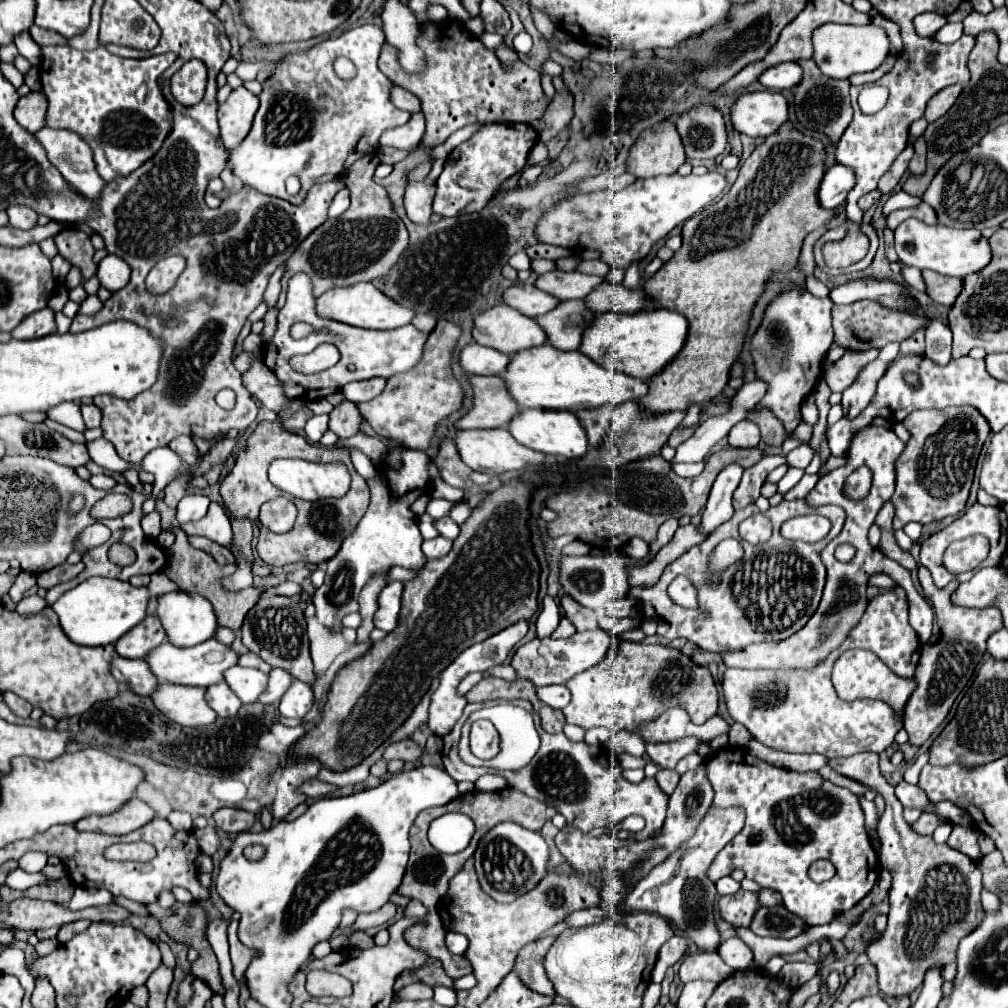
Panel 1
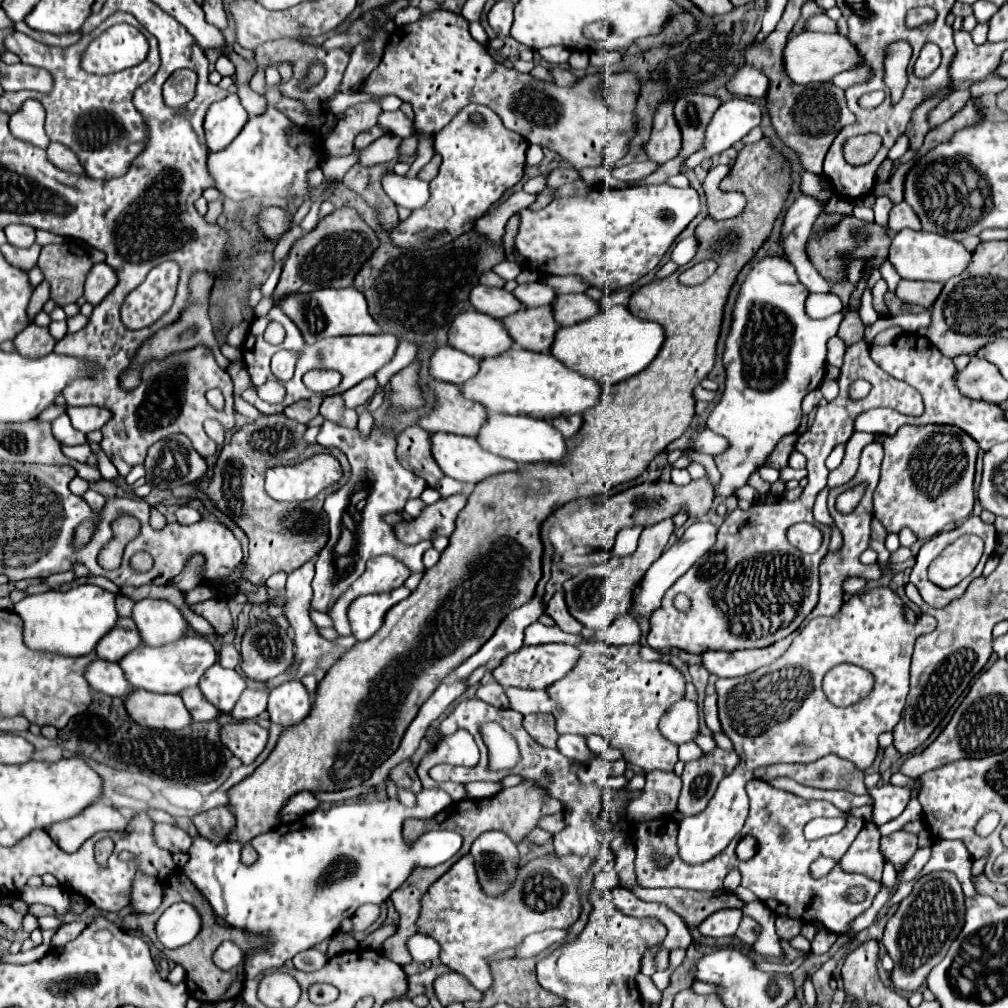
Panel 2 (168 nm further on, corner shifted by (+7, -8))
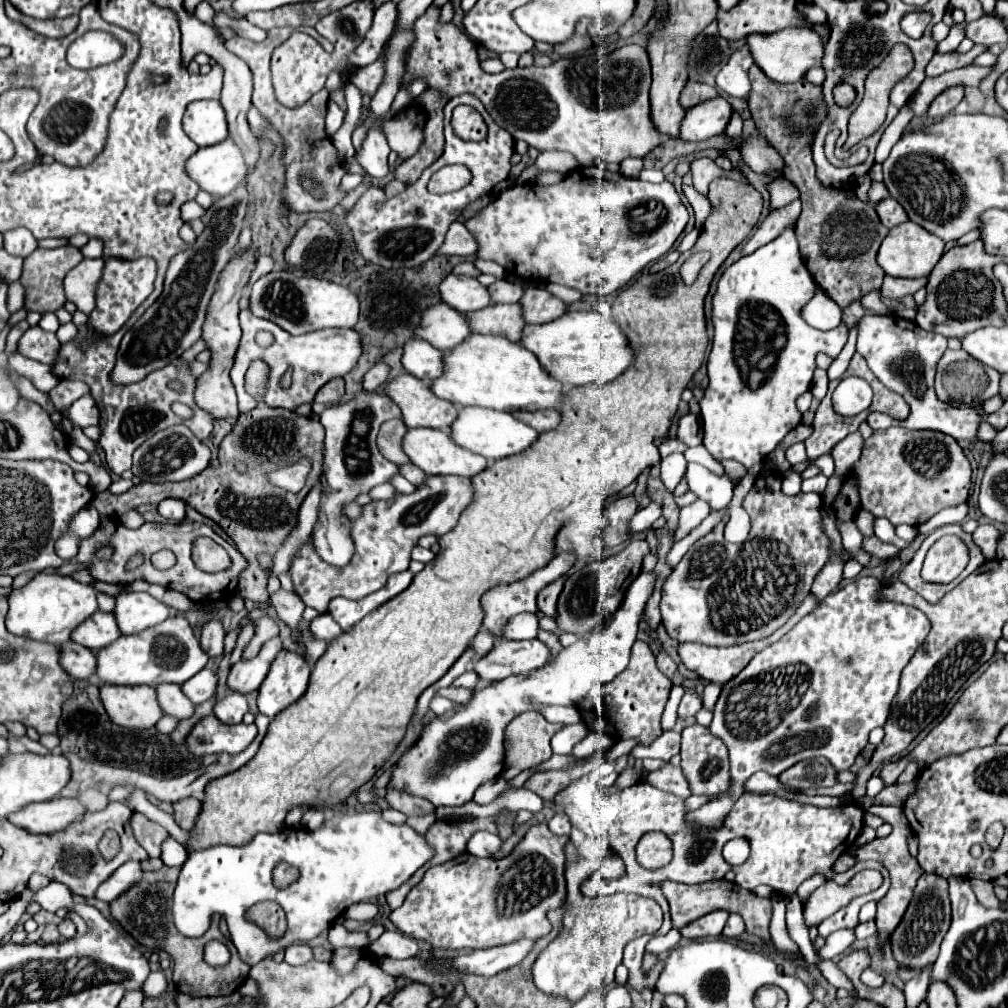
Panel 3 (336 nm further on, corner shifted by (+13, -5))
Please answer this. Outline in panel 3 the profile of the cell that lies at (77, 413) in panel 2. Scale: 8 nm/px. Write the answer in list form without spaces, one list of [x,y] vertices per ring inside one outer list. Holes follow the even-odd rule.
[[[82,396],[82,398],[78,398],[78,400],[68,408],[68,414],[70,414],[70,418],[74,420],[74,424],[80,426],[80,428],[94,426],[94,424],[98,424],[98,420],[100,420],[100,412],[98,412],[98,406],[96,406],[96,402],[94,402],[92,396]]]

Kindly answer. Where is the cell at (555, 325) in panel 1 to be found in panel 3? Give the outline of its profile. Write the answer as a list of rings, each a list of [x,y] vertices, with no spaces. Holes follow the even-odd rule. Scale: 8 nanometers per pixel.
[[[490,304],[486,310],[474,310],[474,314],[466,314],[470,318],[470,330],[476,334],[494,334],[494,336],[504,336],[512,342],[518,342],[522,336],[524,328],[524,318],[522,318],[522,308],[520,304]]]

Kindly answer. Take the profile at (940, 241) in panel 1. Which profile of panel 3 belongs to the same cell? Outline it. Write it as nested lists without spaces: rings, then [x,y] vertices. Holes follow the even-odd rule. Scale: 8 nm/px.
[[[906,222],[890,228],[888,236],[882,240],[882,246],[878,250],[878,264],[888,276],[920,278],[930,274],[930,270],[942,258],[942,252],[944,252],[944,242],[940,238],[936,238],[934,234],[930,234],[928,230],[924,230],[914,222]]]

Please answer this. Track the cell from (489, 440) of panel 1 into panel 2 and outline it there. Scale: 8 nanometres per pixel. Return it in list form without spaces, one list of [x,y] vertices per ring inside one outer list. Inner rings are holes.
[[[450,433],[432,435],[432,455],[448,477],[458,479],[462,483],[480,483],[492,475],[518,469],[516,461],[508,461],[506,457],[488,453],[486,449],[480,449],[480,443],[474,437],[464,437],[464,435],[450,435]]]

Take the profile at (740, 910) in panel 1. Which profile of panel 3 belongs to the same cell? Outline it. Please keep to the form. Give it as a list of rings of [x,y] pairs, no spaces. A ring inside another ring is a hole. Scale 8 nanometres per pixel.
[[[718,910],[718,912],[710,912],[706,916],[700,916],[696,918],[694,922],[682,926],[680,934],[684,938],[690,938],[690,940],[696,940],[696,938],[706,938],[706,936],[720,936],[722,934],[722,928],[728,920],[728,912],[724,910]]]

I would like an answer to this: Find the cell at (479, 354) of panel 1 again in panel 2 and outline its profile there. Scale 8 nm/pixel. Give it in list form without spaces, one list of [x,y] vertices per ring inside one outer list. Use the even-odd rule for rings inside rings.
[[[450,345],[436,349],[430,359],[430,375],[438,381],[462,385],[480,371],[480,359],[466,355]]]

